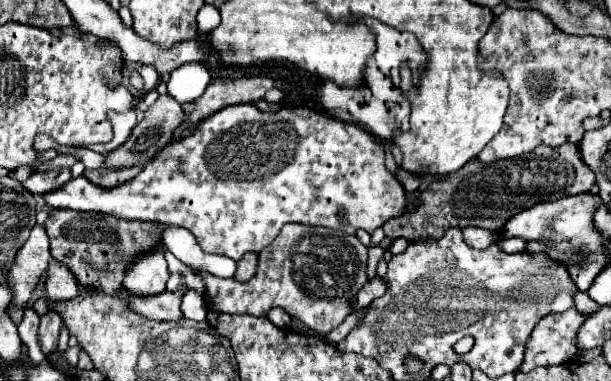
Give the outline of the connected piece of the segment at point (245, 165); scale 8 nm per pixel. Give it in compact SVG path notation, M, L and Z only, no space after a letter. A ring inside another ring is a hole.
M237 104L237 106L227 106L219 112L215 112L213 116L205 118L203 124L199 122L195 126L195 130L189 136L183 136L179 140L169 142L161 152L157 152L157 156L129 182L125 182L121 188L97 188L95 184L91 184L89 180L85 180L83 176L79 178L71 178L67 184L63 184L61 188L57 188L55 192L47 192L43 196L45 204L49 208L63 208L63 210L79 210L79 212L105 212L105 214L113 214L113 216L121 216L123 220L147 220L147 222L159 222L159 224L173 224L173 226L181 226L187 228L189 232L193 232L193 236L197 238L199 246L205 252L215 252L215 254L225 254L233 260L241 260L245 252L255 252L259 254L265 246L269 246L273 242L273 238L279 234L279 230L285 224L307 224L307 226L325 226L325 228L333 228L333 230L341 230L345 234L355 234L359 228L373 232L375 228L381 228L387 220L391 218L399 218L405 214L407 210L407 200L405 200L405 192L403 186L397 182L397 178L387 172L385 168L385 152L383 146L377 144L373 140L373 136L369 132L363 132L361 126L357 124L349 124L343 120L335 120L331 116L325 116L321 112L315 112L311 108L281 108L277 112L263 112L259 110L255 104ZM345 210L345 216L339 218L337 212Z

